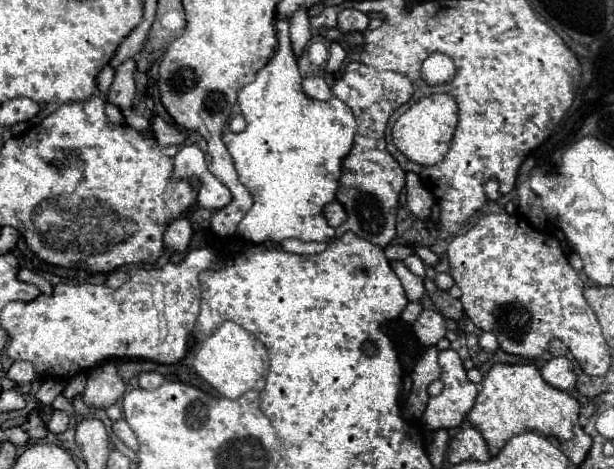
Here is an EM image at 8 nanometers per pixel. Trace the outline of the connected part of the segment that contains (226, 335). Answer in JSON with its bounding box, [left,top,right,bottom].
[194,322,268,398]

